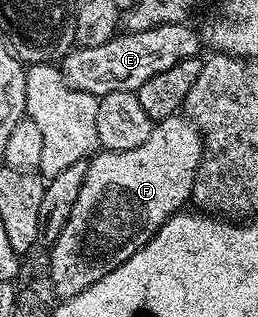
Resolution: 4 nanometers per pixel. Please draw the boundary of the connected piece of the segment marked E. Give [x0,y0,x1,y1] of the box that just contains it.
[60,25,199,97]

